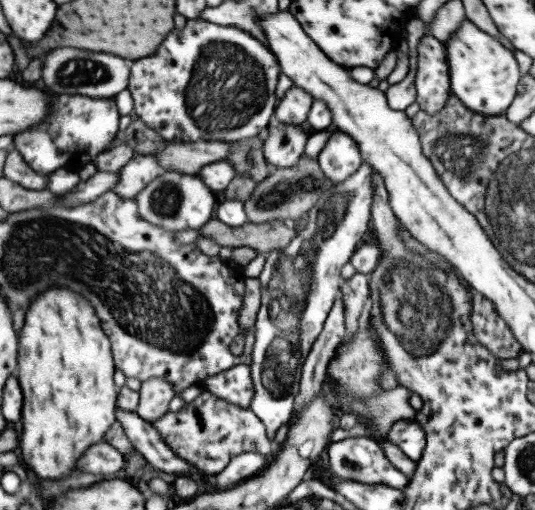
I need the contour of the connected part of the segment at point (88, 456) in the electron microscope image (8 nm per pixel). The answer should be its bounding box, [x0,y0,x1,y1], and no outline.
[76,442,121,476]

